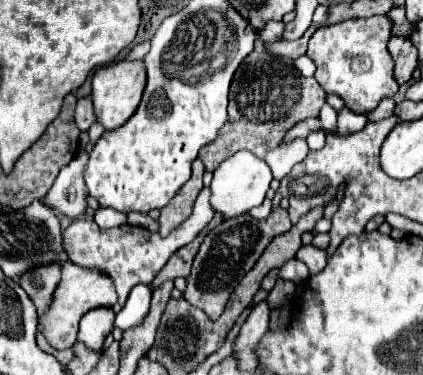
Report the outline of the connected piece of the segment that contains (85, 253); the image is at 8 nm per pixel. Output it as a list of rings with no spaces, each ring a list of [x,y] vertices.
[[[204,187],[196,199],[192,215],[168,237],[160,237],[158,233],[152,233],[144,227],[134,227],[134,225],[100,229],[94,221],[78,219],[64,231],[64,251],[68,255],[68,261],[74,261],[78,267],[98,269],[102,273],[108,273],[108,277],[116,285],[117,302],[124,306],[130,289],[138,283],[150,285],[152,279],[158,275],[158,271],[166,265],[170,255],[176,253],[182,245],[188,245],[192,239],[196,239],[198,233],[208,225],[212,217],[214,217],[214,209],[210,205],[210,189]]]

